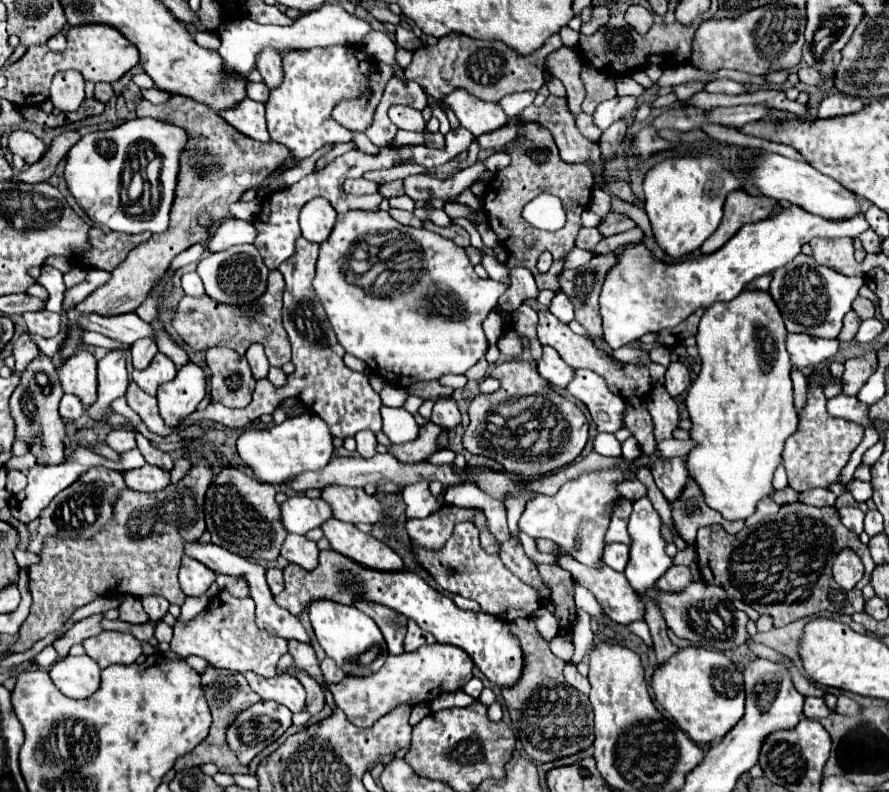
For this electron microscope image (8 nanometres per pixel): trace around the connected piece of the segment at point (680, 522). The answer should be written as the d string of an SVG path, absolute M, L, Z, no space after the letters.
M692 479L688 481L688 487L680 495L680 499L676 503L672 503L672 519L674 519L674 525L676 525L678 533L680 533L680 537L688 545L694 545L696 531L702 525L720 525L730 535L744 529L742 521L726 521L720 513L710 509L704 503L702 493L698 491L698 487L696 487L696 483Z

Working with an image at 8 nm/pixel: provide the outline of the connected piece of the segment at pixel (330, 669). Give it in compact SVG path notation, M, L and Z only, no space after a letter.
M326 657L326 659L320 663L320 667L322 667L322 673L324 673L324 677L326 677L328 683L338 683L338 681L342 681L342 679L346 677L346 673L340 671L338 665L336 665L330 657Z

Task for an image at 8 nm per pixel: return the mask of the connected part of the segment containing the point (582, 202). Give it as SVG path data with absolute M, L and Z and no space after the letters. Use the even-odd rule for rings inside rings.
M526 123L522 127L522 131L526 135L526 143L524 145L508 143L508 155L512 157L512 163L506 169L494 173L494 177L486 185L486 197L482 203L484 203L484 209L488 213L490 229L496 233L498 243L504 245L510 253L506 267L508 269L526 267L534 275L540 291L550 289L550 291L558 293L560 291L558 277L562 273L564 255L574 247L574 241L576 241L576 235L580 229L580 215L584 209L588 209L588 203L592 199L594 177L586 165L570 165L570 163L562 161L558 155L558 149L554 145L552 133L548 133L548 129L544 129L542 125ZM542 191L560 197L564 203L564 209L566 209L568 221L562 229L558 229L554 233L540 231L540 229L532 227L530 223L526 223L522 217L524 205L530 203L534 197L538 197ZM544 251L550 251L554 255L554 263L552 263L552 271L538 275L536 259Z

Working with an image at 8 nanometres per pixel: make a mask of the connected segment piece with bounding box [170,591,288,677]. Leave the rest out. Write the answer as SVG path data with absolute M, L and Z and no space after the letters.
M218 593L210 605L198 613L194 619L174 625L174 637L170 641L172 653L186 659L190 655L198 655L206 659L212 667L228 669L236 673L254 671L260 677L272 677L276 673L278 659L288 651L288 643L280 637L268 635L254 623L254 601L238 599L230 593Z

